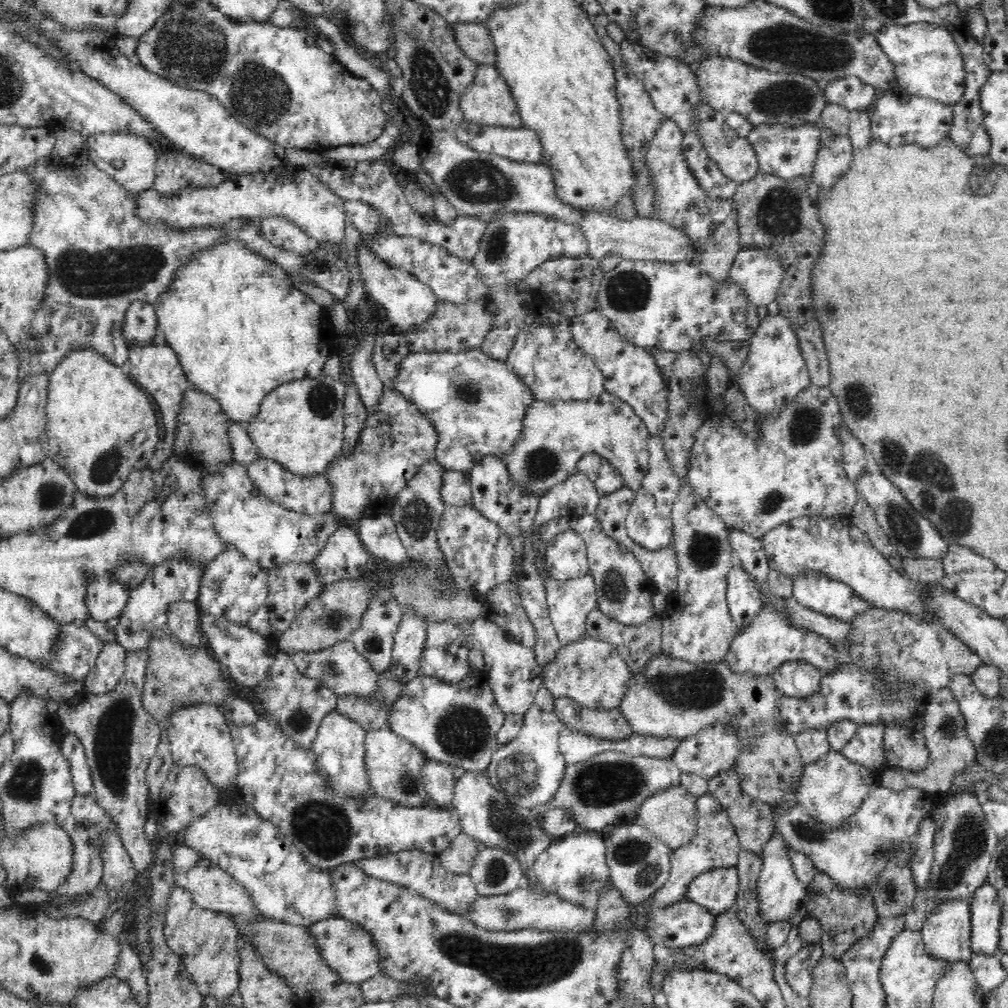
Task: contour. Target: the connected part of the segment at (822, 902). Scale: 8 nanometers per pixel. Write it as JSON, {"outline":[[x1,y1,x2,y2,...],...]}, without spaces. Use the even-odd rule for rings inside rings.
{"outline":[[826,872,814,875,807,885,805,910,812,919,822,925,822,947,826,955,842,956,853,944,866,936,879,918,873,891,875,883,864,883,861,887,842,887,833,876]]}

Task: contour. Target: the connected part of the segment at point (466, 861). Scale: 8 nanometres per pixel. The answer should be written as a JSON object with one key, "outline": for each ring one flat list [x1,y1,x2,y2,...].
{"outline":[[458,834,450,844,438,853,440,864,448,871,456,875,470,873,474,857,480,850,478,841,468,834]]}

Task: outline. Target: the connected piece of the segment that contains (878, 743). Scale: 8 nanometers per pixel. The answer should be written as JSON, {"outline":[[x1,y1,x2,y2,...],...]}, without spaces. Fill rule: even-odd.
{"outline":[[862,724,858,734,839,753,846,760,860,763,870,770,884,770,887,764,884,734,883,726]]}

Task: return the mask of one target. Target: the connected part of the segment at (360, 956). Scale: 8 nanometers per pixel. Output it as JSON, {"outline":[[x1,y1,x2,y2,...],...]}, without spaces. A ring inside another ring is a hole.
{"outline":[[331,916,314,921,312,924,306,925,305,928,322,960,340,976,344,983,359,985,379,973,376,947,370,936,360,927,356,927,347,920]]}

